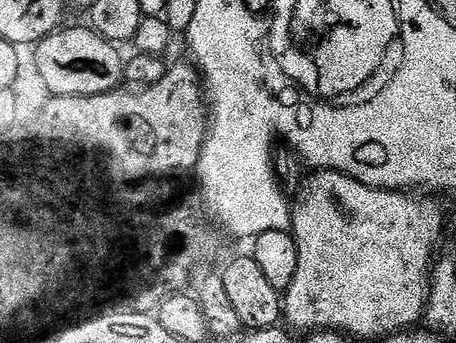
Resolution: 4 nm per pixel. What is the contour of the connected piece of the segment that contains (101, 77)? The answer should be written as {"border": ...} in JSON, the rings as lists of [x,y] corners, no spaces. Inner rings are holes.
{"border":[[[78,26],[75,30],[59,29],[37,43],[38,74],[42,82],[54,96],[92,96],[93,94],[107,94],[110,90],[117,90],[124,82],[124,57],[117,45],[103,38],[93,28]]]}

